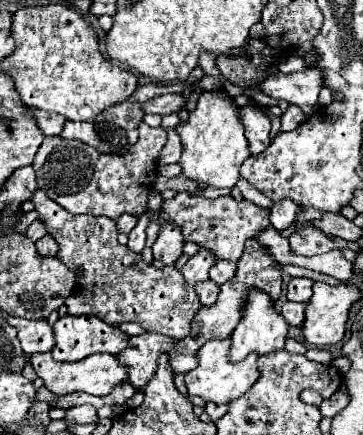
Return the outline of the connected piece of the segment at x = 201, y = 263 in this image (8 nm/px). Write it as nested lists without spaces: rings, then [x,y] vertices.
[[[199,247],[199,251],[189,257],[181,273],[185,275],[187,283],[193,287],[195,283],[205,281],[209,277],[209,269],[213,263],[215,263],[215,255],[211,255],[211,251],[207,251],[205,247]]]

